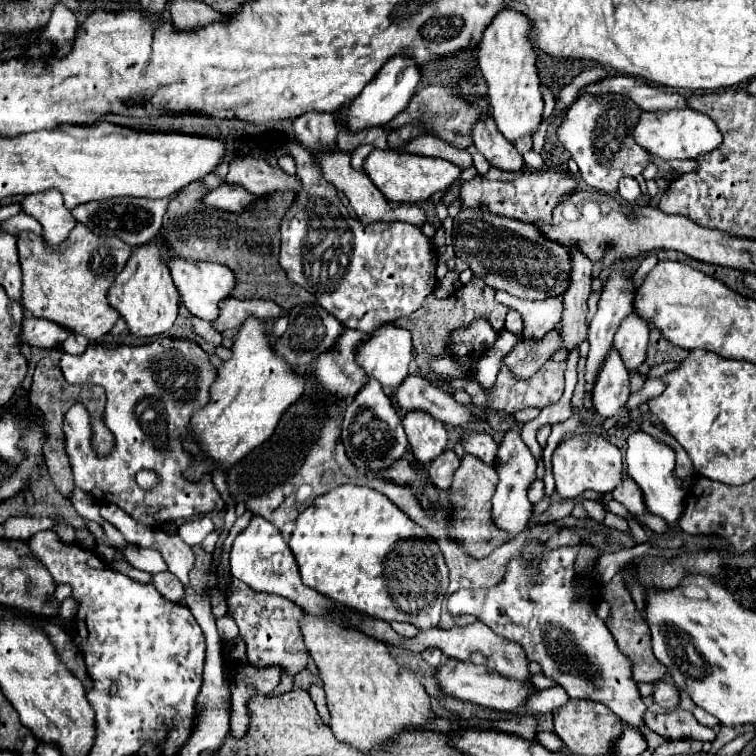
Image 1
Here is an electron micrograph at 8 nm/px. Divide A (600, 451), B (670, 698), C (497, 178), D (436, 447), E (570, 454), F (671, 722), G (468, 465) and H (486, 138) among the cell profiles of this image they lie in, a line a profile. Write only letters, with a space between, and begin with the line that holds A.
A E
B
C
D
F
G
H

